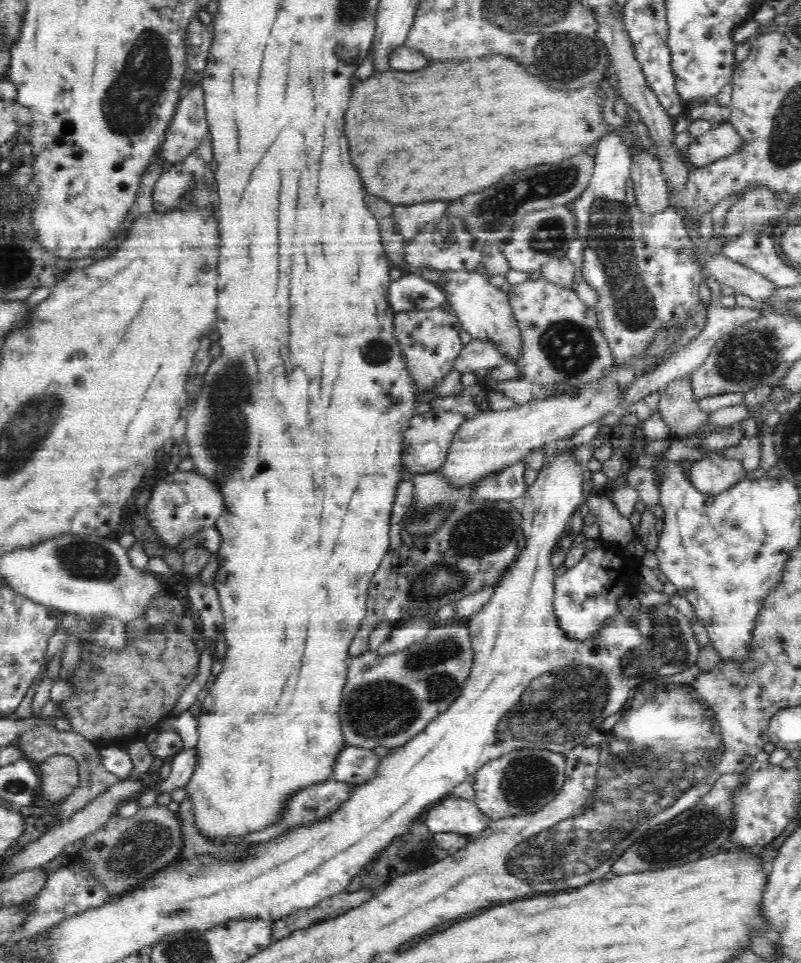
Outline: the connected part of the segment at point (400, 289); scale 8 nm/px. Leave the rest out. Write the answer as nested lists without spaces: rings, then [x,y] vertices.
[[[414,272],[402,274],[392,282],[388,291],[389,306],[395,313],[430,310],[447,302],[441,288]]]

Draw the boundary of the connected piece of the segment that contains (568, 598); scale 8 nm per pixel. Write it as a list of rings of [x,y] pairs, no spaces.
[[[596,548],[587,552],[582,560],[572,568],[560,572],[554,582],[554,614],[560,629],[566,636],[585,641],[598,632],[606,621],[618,614],[618,598],[634,592],[628,584],[624,584],[622,572],[622,554],[612,548]]]

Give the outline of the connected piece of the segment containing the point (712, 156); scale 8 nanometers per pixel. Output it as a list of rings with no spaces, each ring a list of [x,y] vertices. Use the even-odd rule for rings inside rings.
[[[720,123],[717,128],[706,131],[696,138],[686,150],[686,160],[697,166],[706,166],[718,159],[726,158],[739,149],[738,133],[730,123]]]

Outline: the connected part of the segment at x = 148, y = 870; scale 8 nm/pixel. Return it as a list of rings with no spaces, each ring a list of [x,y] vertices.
[[[154,803],[148,808],[140,807],[134,816],[128,818],[112,815],[102,828],[84,838],[85,843],[77,855],[90,860],[94,864],[90,866],[92,875],[104,885],[110,896],[118,896],[147,881],[157,870],[178,860],[184,848],[180,827],[178,813],[170,811],[166,805]]]

